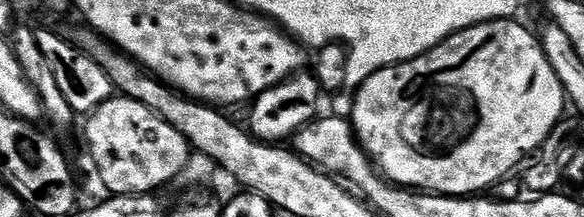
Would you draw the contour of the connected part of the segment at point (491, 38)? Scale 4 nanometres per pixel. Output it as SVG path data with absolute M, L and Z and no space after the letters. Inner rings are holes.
M498 20L480 22L477 26L460 30L458 34L453 34L417 58L375 72L375 76L368 78L353 94L351 125L357 141L361 143L361 149L369 155L381 177L392 182L394 186L442 196L477 196L488 191L485 190L488 186L490 189L496 187L498 182L505 181L514 173L516 166L518 169L534 150L538 150L548 140L556 131L553 129L556 128L565 106L567 110L565 89L563 84L559 84L559 76L555 76L555 68L547 64L547 56L543 52L538 35L534 31L532 34L527 27L520 26L517 20Z

